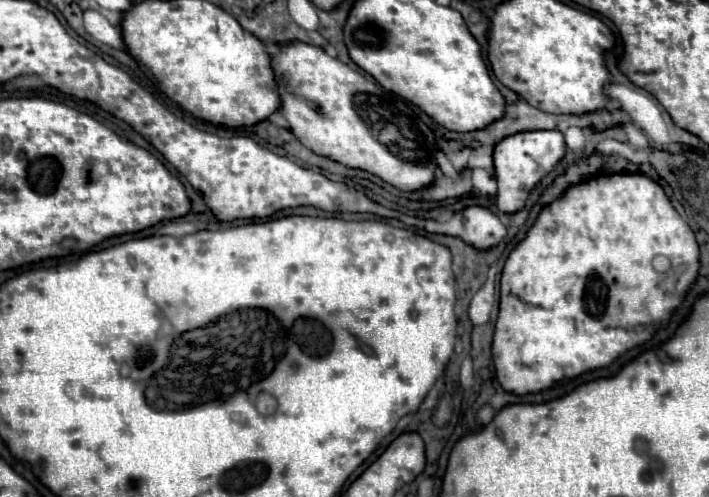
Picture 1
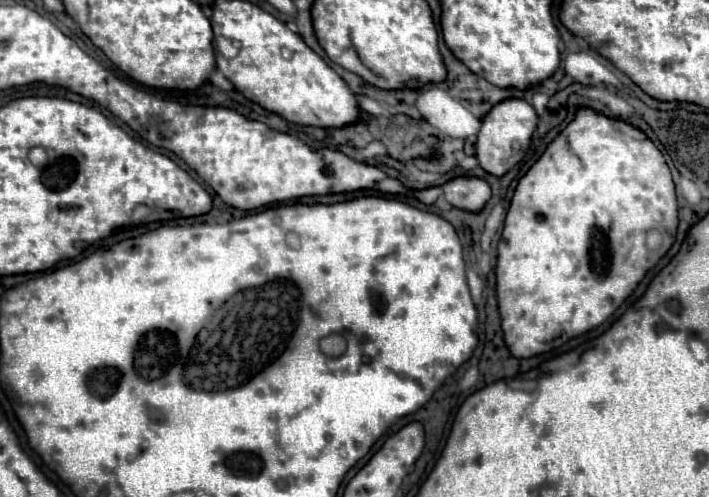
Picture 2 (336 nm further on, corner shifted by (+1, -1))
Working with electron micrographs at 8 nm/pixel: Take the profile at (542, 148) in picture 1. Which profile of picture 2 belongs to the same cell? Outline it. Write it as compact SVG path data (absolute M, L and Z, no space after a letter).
M517 98L499 102L499 106L495 106L495 110L491 110L491 114L487 114L481 122L481 130L479 130L477 144L475 144L479 166L487 174L493 174L497 178L507 174L521 160L521 156L529 150L537 124L539 124L539 116L535 114L531 104L517 100Z

